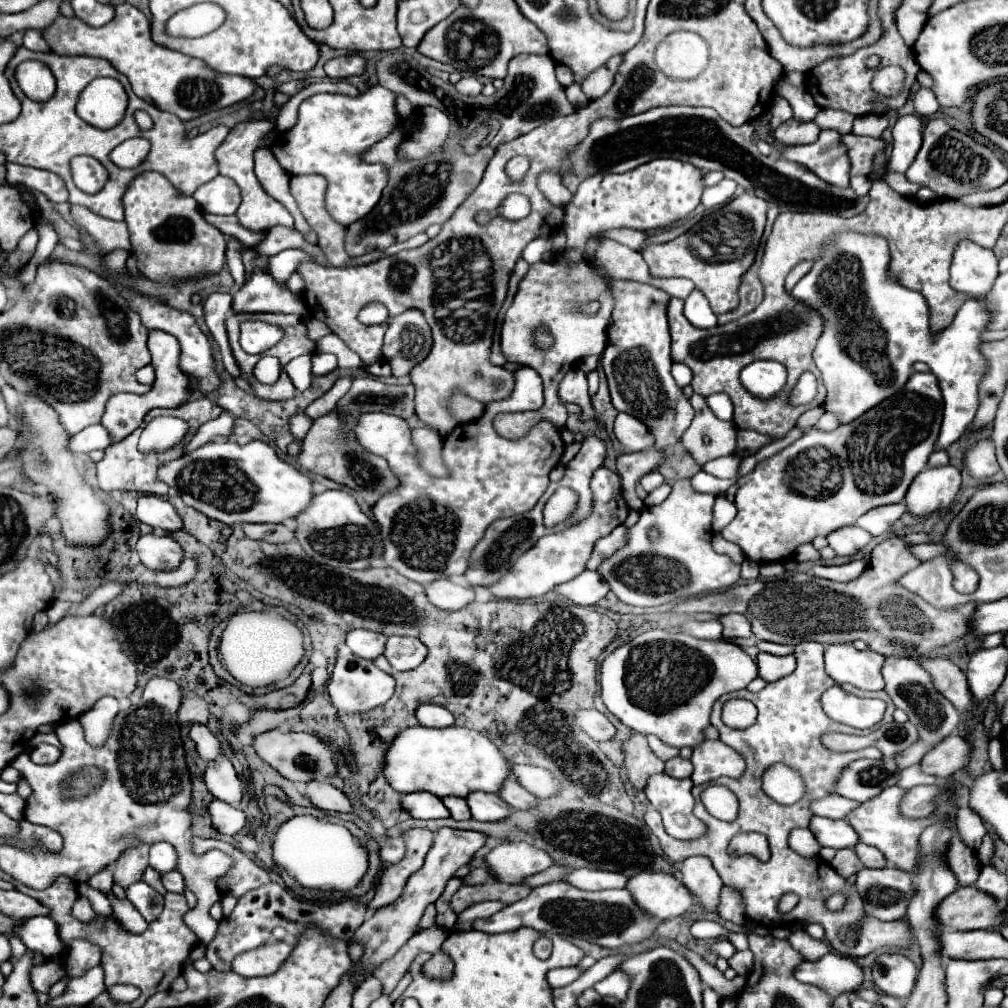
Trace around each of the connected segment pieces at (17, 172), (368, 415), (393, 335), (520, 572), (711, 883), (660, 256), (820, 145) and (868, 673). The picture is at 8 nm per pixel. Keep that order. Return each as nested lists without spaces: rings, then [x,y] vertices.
[[[6,164],[6,180],[8,184],[24,184],[28,190],[34,188],[42,194],[46,194],[52,202],[66,202],[68,200],[68,190],[64,180],[48,170],[38,170],[32,166],[20,166],[20,164]]]
[[[532,368],[516,370],[516,386],[506,400],[488,404],[482,418],[460,424],[444,438],[442,456],[450,468],[450,478],[434,478],[422,470],[412,442],[412,428],[404,418],[384,412],[362,412],[356,418],[352,432],[358,444],[376,456],[384,456],[402,480],[398,492],[386,494],[372,508],[384,540],[384,560],[390,568],[420,584],[462,576],[468,568],[472,548],[494,520],[534,508],[550,484],[550,470],[560,462],[564,452],[560,432],[550,422],[538,422],[528,436],[514,442],[502,438],[494,430],[492,420],[500,412],[538,410],[542,404],[544,394],[538,372]]]
[[[406,310],[386,322],[384,358],[392,368],[414,368],[430,354],[430,326],[420,310]]]
[[[600,466],[592,476],[590,486],[592,486],[592,492],[594,492],[594,512],[584,522],[580,522],[580,524],[576,524],[576,526],[572,526],[572,528],[568,528],[560,534],[544,536],[542,540],[538,540],[538,544],[534,544],[534,548],[524,552],[514,562],[514,566],[508,570],[508,574],[504,578],[500,578],[492,586],[488,586],[488,590],[496,598],[530,600],[530,598],[544,596],[546,592],[554,590],[562,582],[572,580],[574,576],[578,576],[584,570],[586,560],[588,560],[588,556],[594,548],[594,542],[598,538],[610,534],[616,526],[624,524],[624,520],[628,516],[628,506],[622,500],[620,476],[606,466]]]
[[[692,856],[680,864],[680,872],[684,886],[694,896],[694,902],[698,902],[706,912],[718,912],[720,890],[724,884],[710,860],[704,856]]]
[[[748,192],[730,200],[726,206],[710,212],[680,238],[646,246],[642,256],[654,276],[680,276],[694,282],[706,296],[714,314],[726,314],[738,306],[740,278],[752,266],[766,224],[768,202]]]
[[[760,120],[753,121],[755,132],[761,140],[768,142],[775,156],[794,160],[806,168],[810,168],[816,176],[822,176],[828,184],[846,188],[850,180],[850,158],[842,136],[836,130],[822,130],[822,140],[814,144],[797,146],[780,146],[774,138],[769,137],[770,126],[762,125]]]
[[[832,644],[826,648],[826,672],[838,682],[848,682],[860,690],[884,690],[884,656],[872,650],[856,650],[852,644]]]

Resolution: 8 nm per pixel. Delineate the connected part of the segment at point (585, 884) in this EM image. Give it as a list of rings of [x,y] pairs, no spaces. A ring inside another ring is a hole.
[[[580,868],[566,876],[568,884],[588,892],[606,890],[606,888],[624,888],[626,880],[628,878],[622,876],[622,872],[606,872],[606,870],[594,870],[594,868]]]

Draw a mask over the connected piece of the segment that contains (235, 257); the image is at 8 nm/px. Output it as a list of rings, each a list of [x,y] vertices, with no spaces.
[[[228,236],[228,250],[226,250],[226,264],[234,276],[234,282],[236,286],[242,286],[244,284],[244,266],[242,266],[242,248],[244,244],[234,238],[234,236]]]

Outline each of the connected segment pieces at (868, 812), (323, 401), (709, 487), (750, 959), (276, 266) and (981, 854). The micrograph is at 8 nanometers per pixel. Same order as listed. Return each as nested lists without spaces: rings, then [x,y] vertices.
[[[886,788],[886,792],[882,792],[882,796],[876,796],[874,800],[864,802],[860,808],[856,808],[850,816],[848,822],[850,826],[858,832],[860,842],[878,848],[880,852],[884,852],[886,860],[906,872],[918,872],[918,854],[920,854],[920,834],[924,832],[924,828],[928,824],[938,822],[936,816],[930,818],[908,818],[900,814],[900,802],[904,798],[906,790],[904,788]]]
[[[342,378],[342,380],[338,380],[338,382],[334,384],[334,388],[330,388],[324,396],[316,398],[316,400],[306,408],[306,414],[308,414],[312,420],[316,420],[316,418],[326,416],[328,412],[332,412],[332,410],[336,408],[338,400],[348,392],[350,384],[352,384],[350,378]]]
[[[700,470],[700,472],[694,475],[690,480],[695,491],[700,493],[709,493],[715,496],[725,493],[730,486],[736,482],[736,480],[718,479],[704,472],[704,470]]]
[[[750,950],[746,952],[736,952],[730,960],[728,960],[730,968],[736,970],[738,976],[748,976],[748,972],[752,970],[752,964],[754,964],[754,956]]]
[[[290,248],[290,250],[282,250],[280,254],[276,256],[270,256],[270,262],[268,262],[268,268],[270,272],[274,272],[274,278],[276,280],[282,280],[286,282],[290,278],[290,274],[302,264],[302,262],[314,262],[314,258],[304,252],[304,250],[298,250],[298,248]]]
[[[986,834],[980,848],[978,848],[978,860],[986,866],[992,860],[992,854],[994,854],[994,842],[992,842],[990,834]]]

